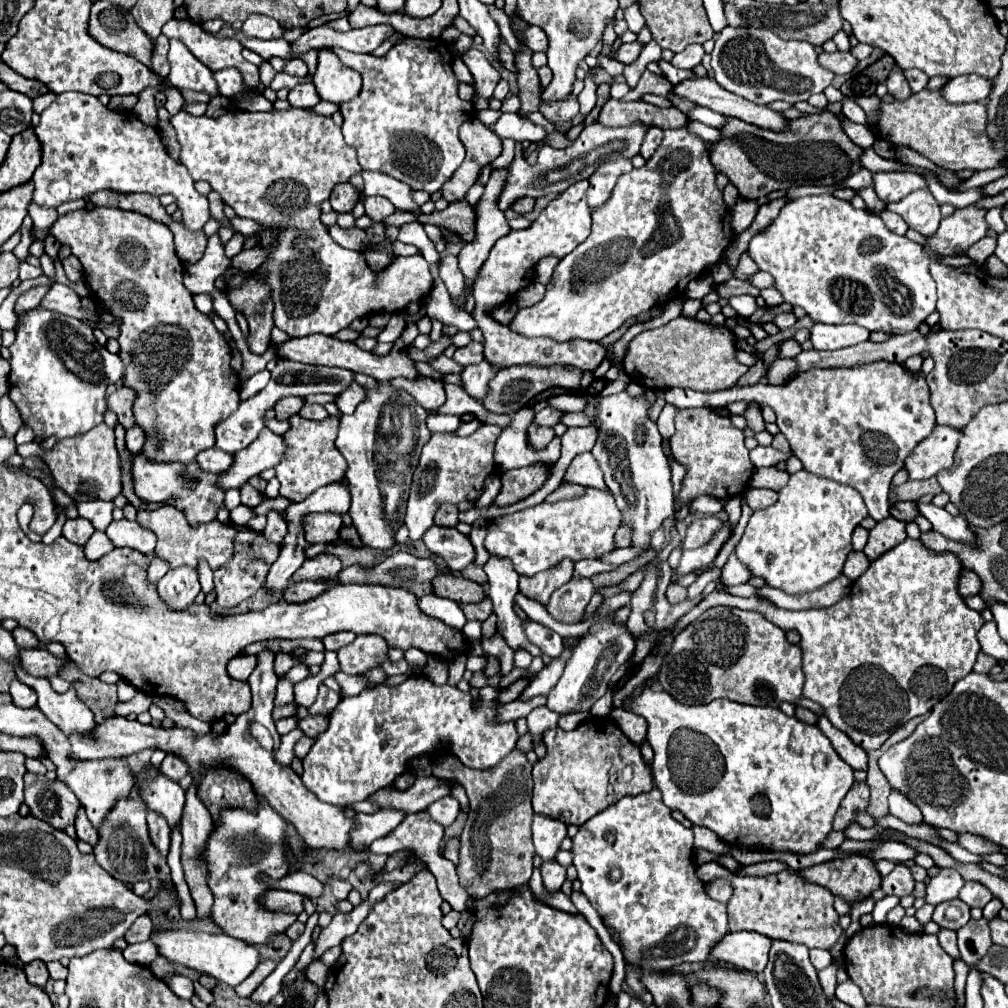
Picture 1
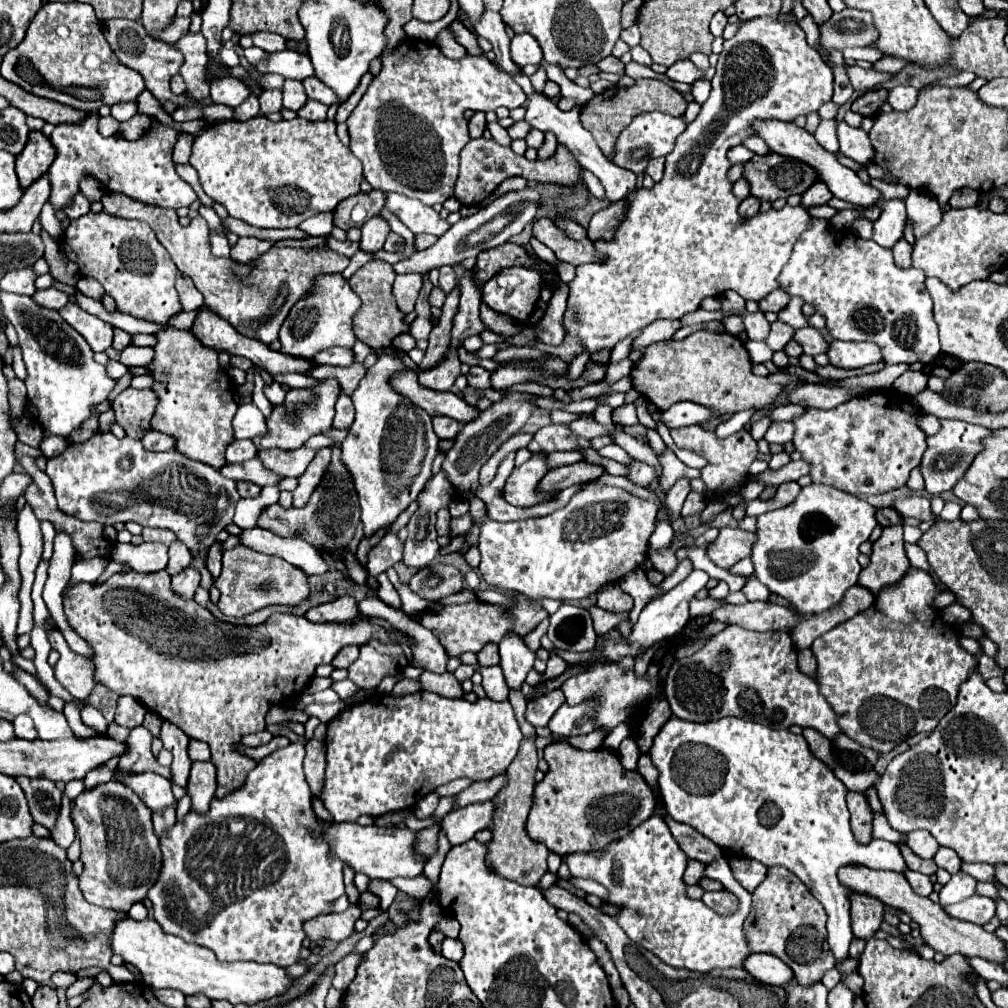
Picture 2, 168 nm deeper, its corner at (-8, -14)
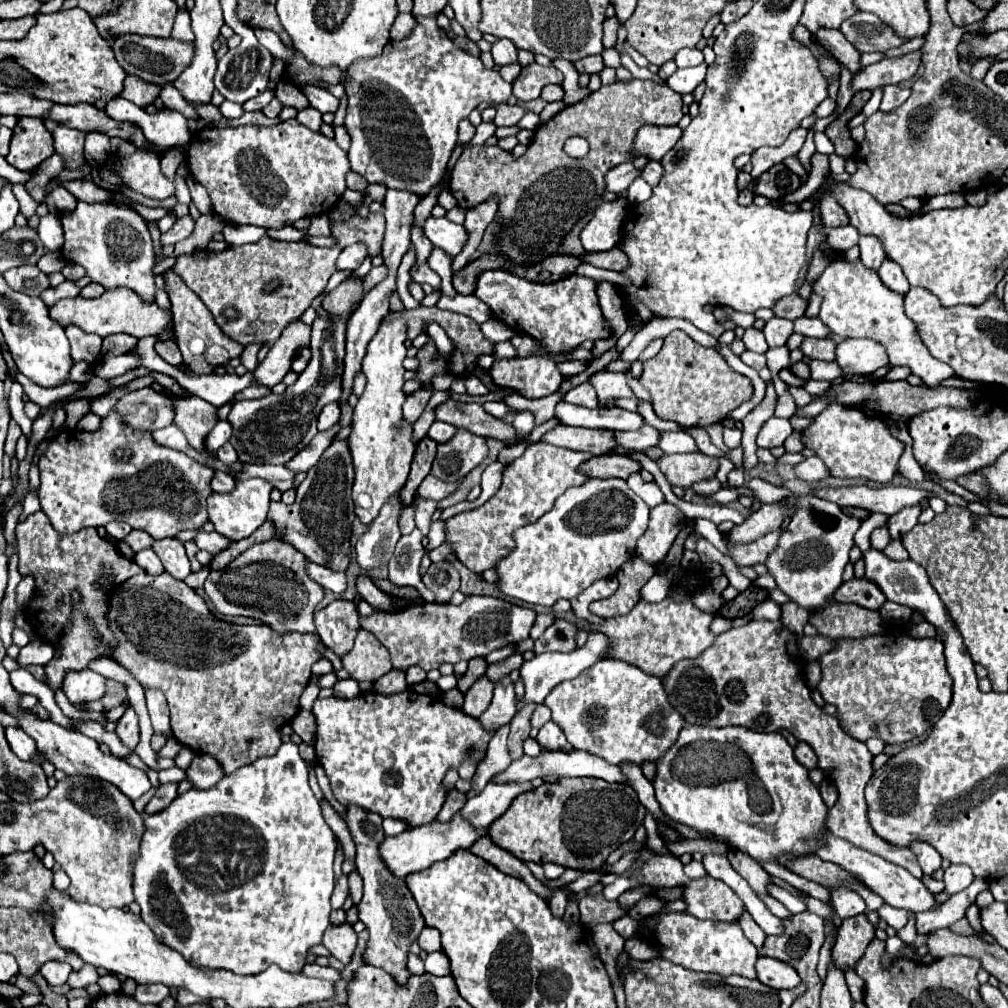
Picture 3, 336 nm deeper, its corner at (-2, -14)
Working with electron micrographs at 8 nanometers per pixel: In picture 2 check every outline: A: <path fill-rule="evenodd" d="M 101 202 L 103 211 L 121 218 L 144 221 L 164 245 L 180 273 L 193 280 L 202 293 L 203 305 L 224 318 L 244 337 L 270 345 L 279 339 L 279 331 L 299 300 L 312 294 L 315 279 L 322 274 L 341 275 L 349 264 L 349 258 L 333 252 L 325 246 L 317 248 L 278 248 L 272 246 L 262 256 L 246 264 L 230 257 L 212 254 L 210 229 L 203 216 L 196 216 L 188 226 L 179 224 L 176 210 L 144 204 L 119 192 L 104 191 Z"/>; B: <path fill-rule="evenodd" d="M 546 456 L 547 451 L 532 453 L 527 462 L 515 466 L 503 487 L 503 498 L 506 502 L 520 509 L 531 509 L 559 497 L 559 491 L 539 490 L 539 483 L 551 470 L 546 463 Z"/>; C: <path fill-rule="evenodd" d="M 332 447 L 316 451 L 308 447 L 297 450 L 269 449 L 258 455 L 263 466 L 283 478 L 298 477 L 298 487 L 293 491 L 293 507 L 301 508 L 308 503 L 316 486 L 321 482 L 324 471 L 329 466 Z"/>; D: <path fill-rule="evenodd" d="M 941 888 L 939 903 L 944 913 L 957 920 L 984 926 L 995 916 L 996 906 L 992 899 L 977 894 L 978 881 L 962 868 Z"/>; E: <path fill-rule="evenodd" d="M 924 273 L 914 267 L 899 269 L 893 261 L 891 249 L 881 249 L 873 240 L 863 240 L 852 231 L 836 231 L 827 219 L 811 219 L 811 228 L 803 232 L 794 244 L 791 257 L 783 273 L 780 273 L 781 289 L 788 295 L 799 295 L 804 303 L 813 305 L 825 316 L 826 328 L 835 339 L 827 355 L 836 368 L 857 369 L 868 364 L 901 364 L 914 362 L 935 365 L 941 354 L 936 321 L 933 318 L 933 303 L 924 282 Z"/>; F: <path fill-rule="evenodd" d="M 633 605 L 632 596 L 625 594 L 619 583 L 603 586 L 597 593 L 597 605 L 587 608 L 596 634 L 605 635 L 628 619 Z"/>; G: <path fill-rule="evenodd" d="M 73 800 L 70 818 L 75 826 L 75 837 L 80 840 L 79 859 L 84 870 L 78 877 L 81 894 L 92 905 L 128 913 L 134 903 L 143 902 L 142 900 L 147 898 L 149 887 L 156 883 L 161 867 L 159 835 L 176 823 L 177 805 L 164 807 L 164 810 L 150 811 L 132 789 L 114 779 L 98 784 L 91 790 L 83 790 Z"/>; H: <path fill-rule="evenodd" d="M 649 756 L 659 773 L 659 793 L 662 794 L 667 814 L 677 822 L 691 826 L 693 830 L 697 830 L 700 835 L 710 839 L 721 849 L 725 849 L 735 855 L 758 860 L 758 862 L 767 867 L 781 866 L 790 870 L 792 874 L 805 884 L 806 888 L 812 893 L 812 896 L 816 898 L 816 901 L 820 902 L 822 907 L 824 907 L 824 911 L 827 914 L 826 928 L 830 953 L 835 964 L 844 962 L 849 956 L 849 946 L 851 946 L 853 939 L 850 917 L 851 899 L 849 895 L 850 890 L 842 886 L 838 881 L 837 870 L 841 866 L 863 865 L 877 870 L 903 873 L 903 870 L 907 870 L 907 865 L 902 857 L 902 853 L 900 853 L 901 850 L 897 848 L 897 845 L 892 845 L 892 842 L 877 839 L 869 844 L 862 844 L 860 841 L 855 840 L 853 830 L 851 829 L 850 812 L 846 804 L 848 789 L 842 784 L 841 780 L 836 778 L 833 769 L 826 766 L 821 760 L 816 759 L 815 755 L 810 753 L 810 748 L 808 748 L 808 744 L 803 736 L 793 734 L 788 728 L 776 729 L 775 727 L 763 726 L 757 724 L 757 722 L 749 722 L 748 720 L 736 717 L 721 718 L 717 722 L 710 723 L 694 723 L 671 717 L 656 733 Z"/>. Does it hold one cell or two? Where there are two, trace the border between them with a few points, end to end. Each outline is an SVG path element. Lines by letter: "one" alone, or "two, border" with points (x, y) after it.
A: one
B: one
C: two, border (317, 451), (309, 464), (299, 477)
D: two, border (976, 893), (959, 901), (943, 907)
E: two, border (835, 340), (872, 341), (878, 346), (884, 361)
F: two, border (596, 605), (612, 612), (629, 612)
G: two, border (152, 811), (152, 829), (158, 837)
H: one

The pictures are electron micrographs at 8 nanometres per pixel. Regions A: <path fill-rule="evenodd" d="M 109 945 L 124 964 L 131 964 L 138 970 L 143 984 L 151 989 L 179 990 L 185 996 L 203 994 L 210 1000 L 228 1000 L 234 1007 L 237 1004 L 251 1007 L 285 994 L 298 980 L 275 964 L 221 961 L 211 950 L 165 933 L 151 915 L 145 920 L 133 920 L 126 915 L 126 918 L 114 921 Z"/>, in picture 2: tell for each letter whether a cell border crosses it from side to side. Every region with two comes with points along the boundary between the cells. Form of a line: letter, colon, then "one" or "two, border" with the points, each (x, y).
A: one

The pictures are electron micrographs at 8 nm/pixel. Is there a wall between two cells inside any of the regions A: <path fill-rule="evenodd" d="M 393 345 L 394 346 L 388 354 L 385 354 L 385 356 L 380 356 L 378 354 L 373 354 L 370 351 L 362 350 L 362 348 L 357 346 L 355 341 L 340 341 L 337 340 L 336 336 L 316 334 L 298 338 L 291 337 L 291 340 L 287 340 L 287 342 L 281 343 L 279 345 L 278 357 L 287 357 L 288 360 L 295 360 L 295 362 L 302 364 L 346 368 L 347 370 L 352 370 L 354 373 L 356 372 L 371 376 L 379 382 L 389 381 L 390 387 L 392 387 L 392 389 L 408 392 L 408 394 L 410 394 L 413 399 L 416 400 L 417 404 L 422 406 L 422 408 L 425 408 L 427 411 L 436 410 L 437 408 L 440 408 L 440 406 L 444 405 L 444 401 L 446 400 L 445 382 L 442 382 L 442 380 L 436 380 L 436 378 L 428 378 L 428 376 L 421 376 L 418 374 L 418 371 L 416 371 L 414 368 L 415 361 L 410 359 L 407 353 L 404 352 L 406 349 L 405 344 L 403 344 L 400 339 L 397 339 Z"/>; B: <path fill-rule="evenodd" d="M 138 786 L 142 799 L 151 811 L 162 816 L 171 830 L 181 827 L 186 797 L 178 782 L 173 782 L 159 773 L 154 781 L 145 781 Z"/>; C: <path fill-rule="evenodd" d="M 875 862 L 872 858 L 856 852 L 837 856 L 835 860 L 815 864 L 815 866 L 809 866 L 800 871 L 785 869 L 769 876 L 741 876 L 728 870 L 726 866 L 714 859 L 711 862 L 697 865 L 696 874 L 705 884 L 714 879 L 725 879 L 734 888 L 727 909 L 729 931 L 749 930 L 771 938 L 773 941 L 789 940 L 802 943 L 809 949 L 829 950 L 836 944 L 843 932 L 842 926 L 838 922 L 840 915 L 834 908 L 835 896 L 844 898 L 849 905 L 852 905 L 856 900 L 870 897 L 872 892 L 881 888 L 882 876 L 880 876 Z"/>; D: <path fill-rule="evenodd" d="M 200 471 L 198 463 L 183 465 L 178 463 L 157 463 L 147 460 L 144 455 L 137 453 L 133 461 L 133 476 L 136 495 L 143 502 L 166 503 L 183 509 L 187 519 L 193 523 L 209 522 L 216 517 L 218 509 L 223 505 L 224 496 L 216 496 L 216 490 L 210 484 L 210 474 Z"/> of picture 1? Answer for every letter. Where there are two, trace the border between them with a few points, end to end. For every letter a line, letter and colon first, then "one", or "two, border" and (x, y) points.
A: two, border (418, 375), (413, 377), (393, 377), (389, 381)
B: one
C: two, border (797, 871), (799, 875), (809, 881), (823, 885), (835, 895)
D: one

